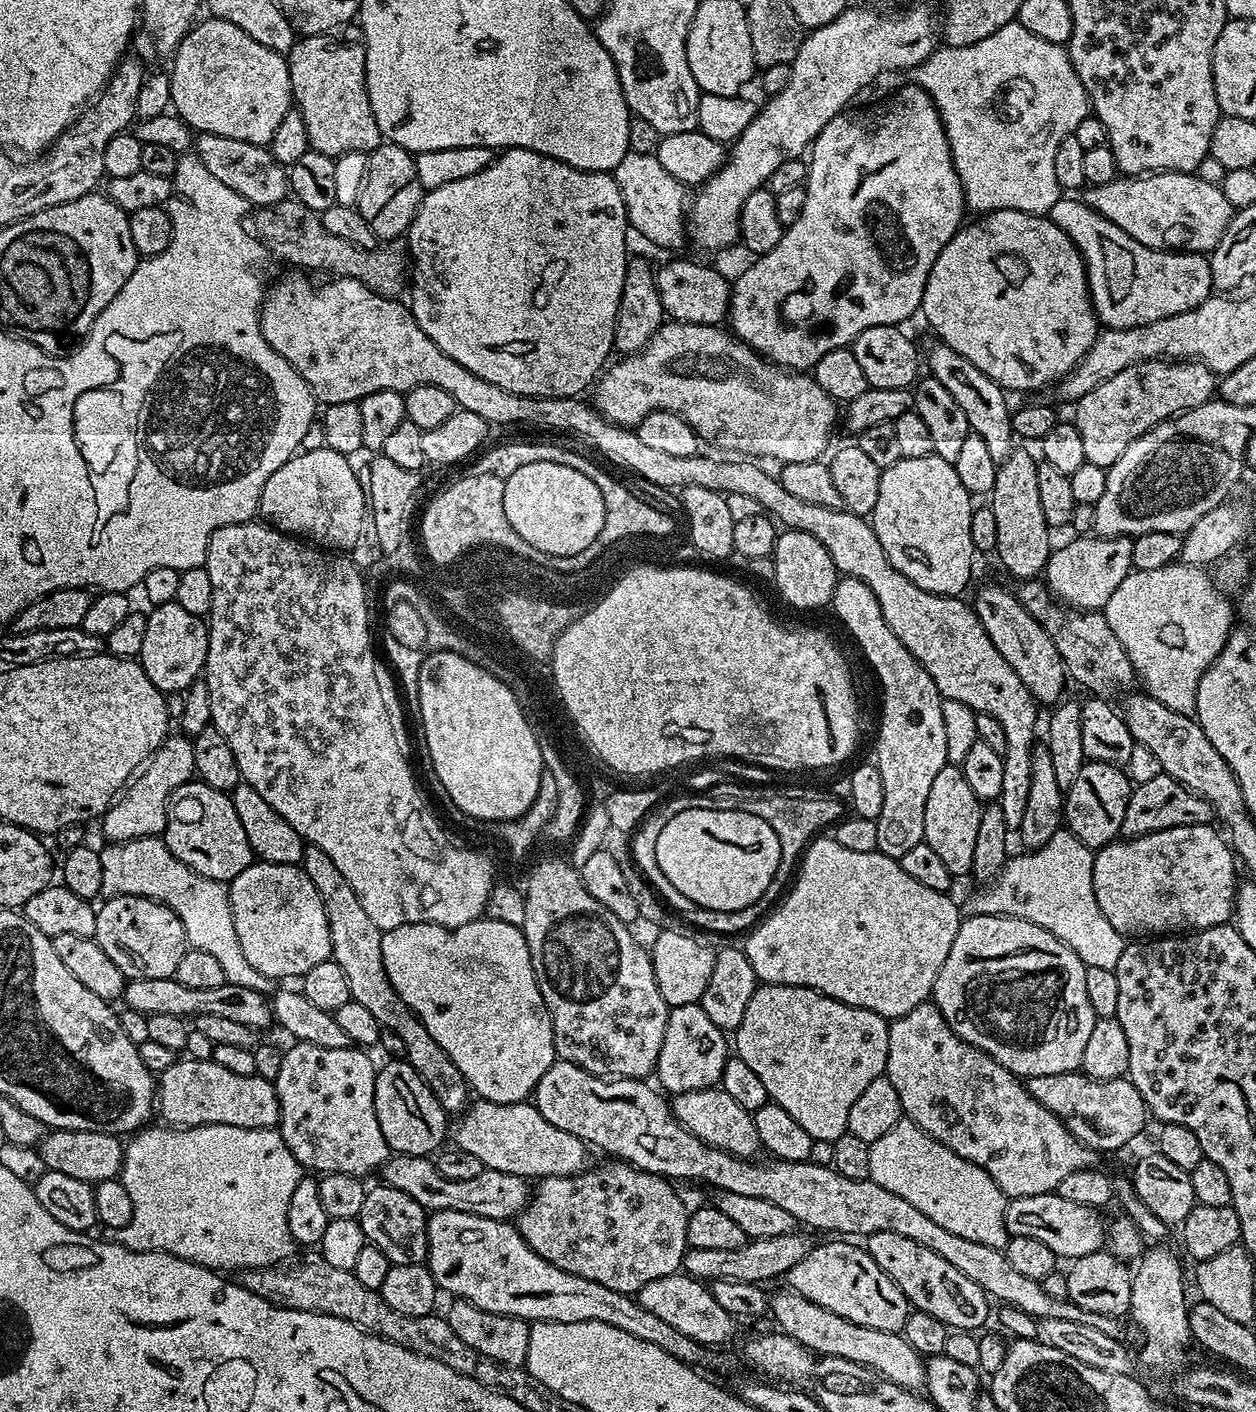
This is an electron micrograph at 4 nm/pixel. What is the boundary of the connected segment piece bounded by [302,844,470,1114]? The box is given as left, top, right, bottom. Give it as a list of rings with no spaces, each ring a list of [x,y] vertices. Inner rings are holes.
[[[308,844],[304,850],[302,861],[304,872],[314,882],[314,890],[318,890],[318,898],[322,898],[322,906],[326,910],[326,922],[330,926],[330,942],[332,943],[331,959],[342,966],[342,971],[346,974],[346,982],[350,982],[350,994],[354,1002],[359,1002],[368,1013],[380,1023],[381,1029],[386,1032],[398,1034],[402,1038],[405,1046],[403,1059],[413,1068],[430,1086],[434,1098],[444,1107],[444,1111],[449,1114],[459,1114],[468,1107],[470,1103],[470,1089],[462,1070],[434,1042],[430,1030],[426,1026],[417,1023],[414,1013],[400,995],[398,990],[390,982],[386,974],[386,966],[382,962],[382,938],[384,932],[366,914],[362,902],[358,902],[358,894],[354,894],[354,886],[346,882],[342,875],[342,870],[334,866],[330,854],[318,846]]]

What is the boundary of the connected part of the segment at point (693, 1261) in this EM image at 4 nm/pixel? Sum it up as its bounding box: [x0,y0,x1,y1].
[683,1231,814,1285]

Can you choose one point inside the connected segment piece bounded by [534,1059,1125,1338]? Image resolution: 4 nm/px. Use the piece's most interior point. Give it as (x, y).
(625, 1117)

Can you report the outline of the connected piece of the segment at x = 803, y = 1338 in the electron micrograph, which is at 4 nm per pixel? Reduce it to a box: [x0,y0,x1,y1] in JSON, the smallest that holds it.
[770,1286,925,1390]

